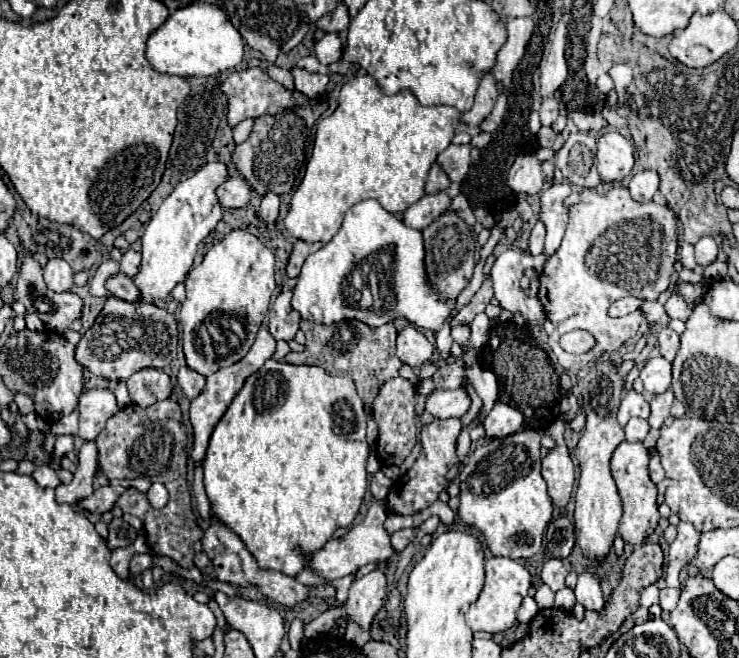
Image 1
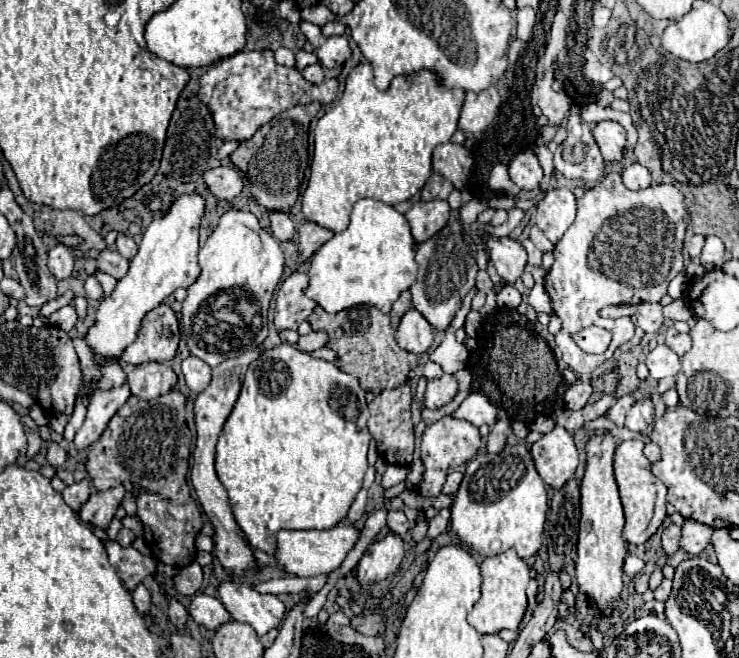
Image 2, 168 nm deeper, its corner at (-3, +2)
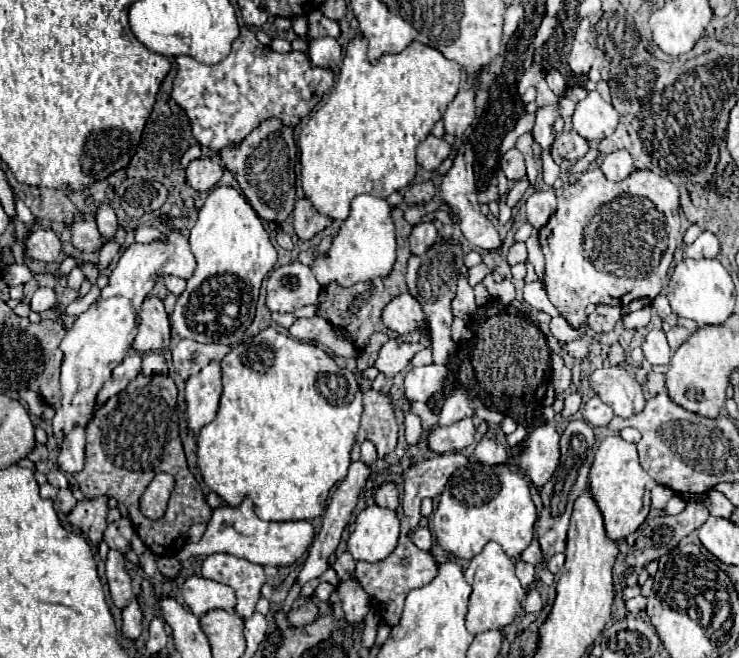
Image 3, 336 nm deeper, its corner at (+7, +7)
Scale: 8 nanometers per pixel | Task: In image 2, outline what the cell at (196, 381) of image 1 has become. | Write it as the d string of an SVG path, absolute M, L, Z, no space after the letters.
M188 356L182 360L182 374L192 392L202 392L210 384L210 366L196 356Z

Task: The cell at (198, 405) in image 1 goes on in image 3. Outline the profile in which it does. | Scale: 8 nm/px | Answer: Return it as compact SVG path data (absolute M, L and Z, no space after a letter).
M210 361L198 375L186 381L186 411L188 423L194 433L208 425L218 413L218 401L222 393L220 361Z

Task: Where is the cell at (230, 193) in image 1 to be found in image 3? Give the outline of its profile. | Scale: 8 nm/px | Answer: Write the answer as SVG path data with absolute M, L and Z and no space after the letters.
M200 157L188 163L186 167L186 183L196 191L212 189L222 177L222 165L212 161L210 157Z

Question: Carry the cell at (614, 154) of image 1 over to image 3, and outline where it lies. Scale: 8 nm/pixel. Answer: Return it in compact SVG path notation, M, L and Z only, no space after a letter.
M588 91L588 95L576 103L572 119L574 129L588 141L600 141L618 127L618 111L612 103L606 103L598 91Z

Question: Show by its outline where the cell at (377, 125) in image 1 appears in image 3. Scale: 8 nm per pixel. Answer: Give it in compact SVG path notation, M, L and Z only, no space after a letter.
M354 37L348 43L338 81L330 93L330 99L302 125L298 137L300 165L302 165L302 189L312 205L332 219L344 221L348 217L350 201L356 195L370 193L386 199L390 193L408 187L416 175L416 147L424 141L438 119L442 119L446 107L460 89L462 71L456 61L446 59L438 49L412 41L404 51L382 55L376 63L368 63L368 41Z

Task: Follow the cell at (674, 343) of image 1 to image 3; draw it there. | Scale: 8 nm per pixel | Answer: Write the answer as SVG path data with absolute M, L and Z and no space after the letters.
M674 325L674 327L670 327L670 331L666 333L666 337L668 337L668 343L670 343L670 349L672 351L676 351L684 341L688 341L688 337L690 337L690 333L684 329L684 327L680 327L680 325Z

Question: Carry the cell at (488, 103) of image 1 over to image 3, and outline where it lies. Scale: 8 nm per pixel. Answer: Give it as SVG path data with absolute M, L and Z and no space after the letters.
M462 87L454 101L448 105L444 113L444 129L446 135L462 137L466 129L472 125L476 117L476 89L474 87Z

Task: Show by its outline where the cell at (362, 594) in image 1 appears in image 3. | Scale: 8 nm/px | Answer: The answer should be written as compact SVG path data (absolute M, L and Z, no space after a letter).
M368 505L356 517L356 529L348 539L348 551L356 561L380 561L386 559L398 543L400 519L396 511Z

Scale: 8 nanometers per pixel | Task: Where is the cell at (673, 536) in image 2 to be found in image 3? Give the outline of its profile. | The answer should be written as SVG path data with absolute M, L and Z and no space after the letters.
M686 505L686 509L678 515L660 515L648 519L634 541L624 563L628 567L644 567L654 559L670 553L682 537L690 535L694 529L702 527L704 521L710 517L702 505Z

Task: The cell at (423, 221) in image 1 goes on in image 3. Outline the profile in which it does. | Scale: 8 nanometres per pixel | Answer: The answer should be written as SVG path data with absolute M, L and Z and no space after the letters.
M432 221L428 223L420 223L412 229L408 241L410 241L410 249L414 255L424 255L434 243L436 243L436 237L438 237L438 231L434 227Z

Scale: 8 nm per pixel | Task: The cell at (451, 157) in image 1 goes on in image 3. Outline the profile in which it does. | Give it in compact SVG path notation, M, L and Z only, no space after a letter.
M428 135L418 145L416 159L418 159L418 165L420 167L424 167L426 171L434 171L450 155L450 151L452 151L452 147L444 139L438 139L434 135Z

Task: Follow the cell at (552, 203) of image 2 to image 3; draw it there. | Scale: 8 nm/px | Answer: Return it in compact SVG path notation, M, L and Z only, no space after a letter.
M552 189L534 191L526 199L526 217L536 229L546 225L546 221L554 215L554 209L556 209L556 195Z

